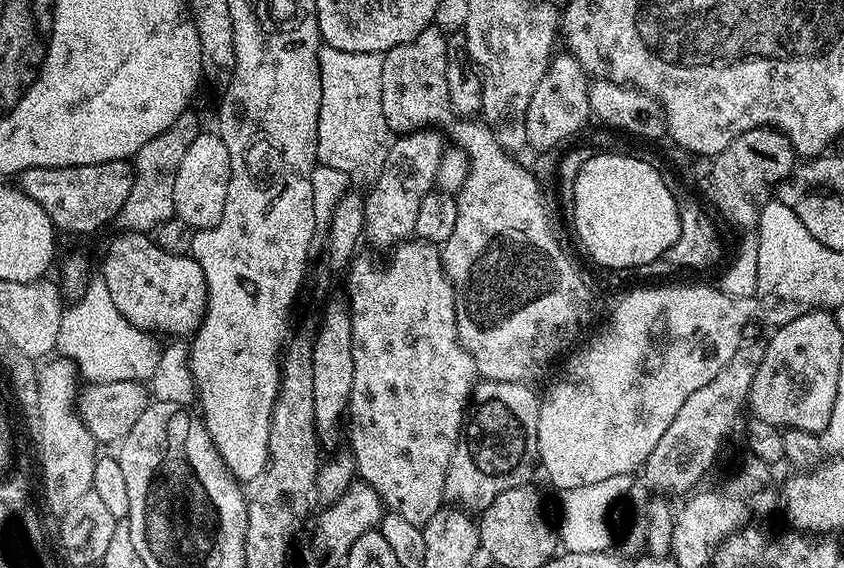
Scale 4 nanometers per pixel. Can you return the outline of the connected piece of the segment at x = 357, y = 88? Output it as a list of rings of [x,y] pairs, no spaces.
[[[321,47],[322,106],[316,135],[319,163],[334,166],[334,170],[355,173],[355,168],[362,167],[376,151],[379,153],[389,139],[390,129],[382,114],[383,61],[383,55],[378,52],[347,52]]]

